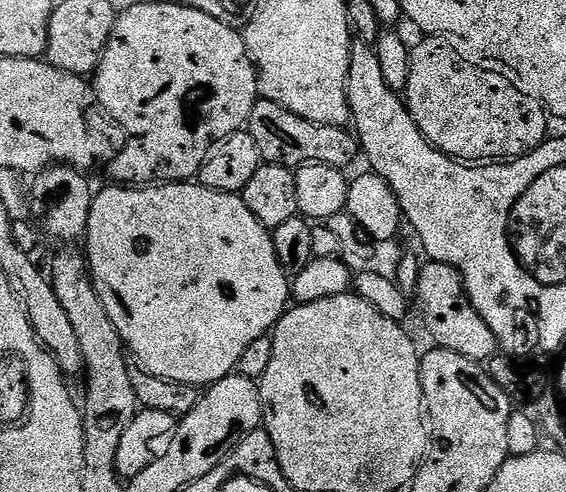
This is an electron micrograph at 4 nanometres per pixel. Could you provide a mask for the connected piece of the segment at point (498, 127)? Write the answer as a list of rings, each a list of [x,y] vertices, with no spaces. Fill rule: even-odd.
[[[438,37],[423,40],[410,53],[404,102],[412,121],[436,150],[459,161],[509,161],[546,142],[548,112],[537,99],[520,93],[503,75],[475,67],[457,46]]]

